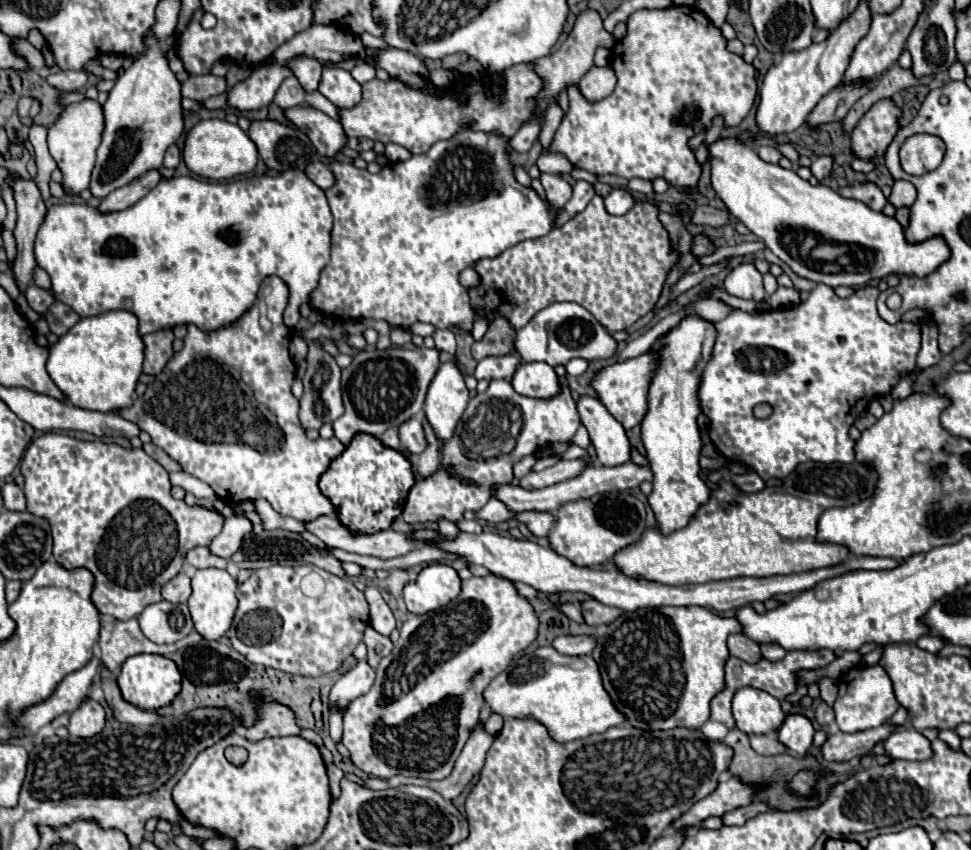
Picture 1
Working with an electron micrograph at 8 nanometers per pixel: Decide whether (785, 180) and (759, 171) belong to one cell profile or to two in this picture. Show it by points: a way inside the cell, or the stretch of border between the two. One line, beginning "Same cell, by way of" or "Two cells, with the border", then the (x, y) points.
Same cell, by way of (775, 171)

